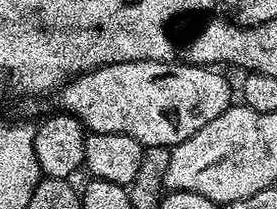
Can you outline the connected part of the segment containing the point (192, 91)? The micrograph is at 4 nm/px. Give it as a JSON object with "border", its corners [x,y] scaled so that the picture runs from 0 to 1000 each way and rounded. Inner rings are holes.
{"border":[[[444,292],[386,301],[372,321],[343,321],[231,402],[217,421],[217,526],[264,555],[307,603],[321,636],[444,636],[458,656],[487,656],[509,699],[527,703],[643,703],[675,656],[718,636],[733,598],[762,598],[776,560],[791,560],[834,507],[848,474],[848,435],[794,359],[794,335],[765,321],[708,321],[700,301],[664,292]]]}

